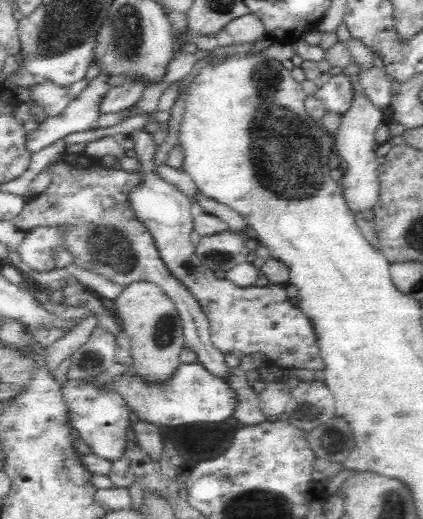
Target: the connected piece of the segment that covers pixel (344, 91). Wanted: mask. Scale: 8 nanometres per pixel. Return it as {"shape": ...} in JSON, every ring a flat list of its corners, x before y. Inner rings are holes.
{"shape":[[341,73,315,90,315,97,321,100,326,110,341,115,350,106,352,91,348,77]]}

